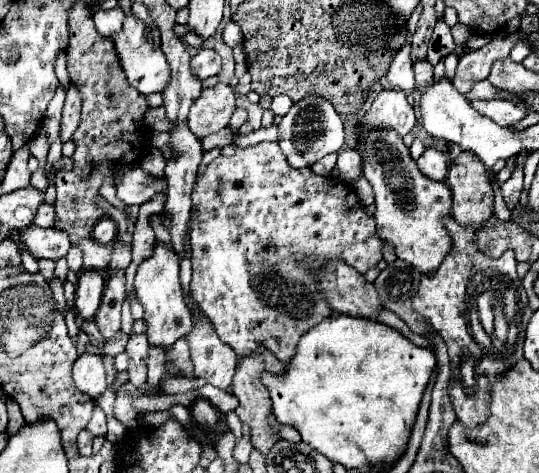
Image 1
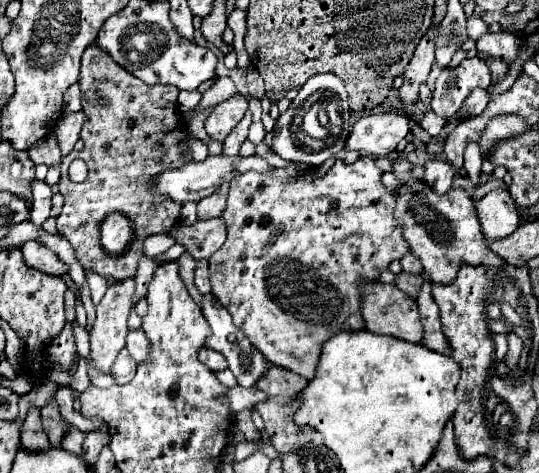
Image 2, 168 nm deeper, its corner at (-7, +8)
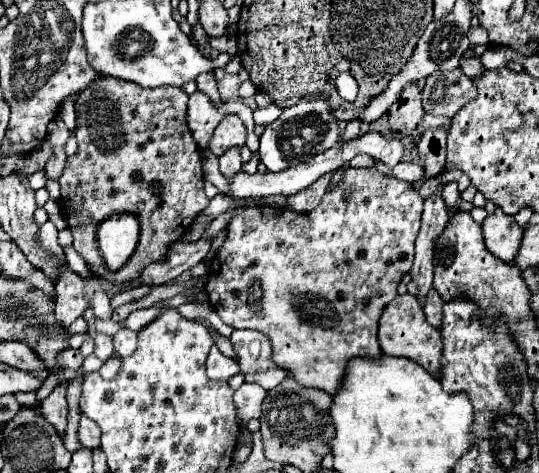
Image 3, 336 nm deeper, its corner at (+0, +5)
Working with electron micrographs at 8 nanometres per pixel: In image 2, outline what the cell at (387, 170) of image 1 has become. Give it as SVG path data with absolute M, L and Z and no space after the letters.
M407 158L393 160L391 168L393 176L403 182L397 188L395 220L397 224L401 224L403 238L407 240L411 252L421 260L425 276L431 282L453 282L461 264L503 264L503 260L487 248L475 214L475 204L463 188L451 188L445 194L433 192L433 188L427 182L413 176L413 164Z

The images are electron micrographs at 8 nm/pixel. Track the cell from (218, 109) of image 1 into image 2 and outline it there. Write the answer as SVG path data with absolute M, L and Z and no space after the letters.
M243 94L227 98L227 102L219 102L205 120L205 130L213 140L223 142L233 126L243 118L247 110L247 98Z

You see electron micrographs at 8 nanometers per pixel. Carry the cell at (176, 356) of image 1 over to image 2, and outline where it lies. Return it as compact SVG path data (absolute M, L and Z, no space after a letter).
M205 294L201 304L203 304L203 306L201 306L203 316L205 316L205 320L207 320L209 326L211 326L211 336L207 336L207 344L205 344L205 346L207 346L207 348L213 348L213 350L219 350L219 352L227 358L229 368L231 368L231 372L235 374L235 378L237 378L237 382L239 382L241 386L253 386L255 380L267 370L269 362L261 356L261 352L257 352L257 350L251 346L251 342L247 340L247 336L245 336L243 332L239 332L239 328L237 328L237 326L233 324L233 320L231 320L227 308L223 308L223 306L219 304L219 300L215 300L213 294Z

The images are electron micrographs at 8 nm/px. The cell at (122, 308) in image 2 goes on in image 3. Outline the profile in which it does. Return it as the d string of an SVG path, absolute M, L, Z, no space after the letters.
M96 333L96 351L94 351L94 355L98 357L98 359L102 359L102 361L106 361L106 359L110 359L112 355L114 355L114 347L112 347L112 339L108 337L108 335L102 335L102 333Z

